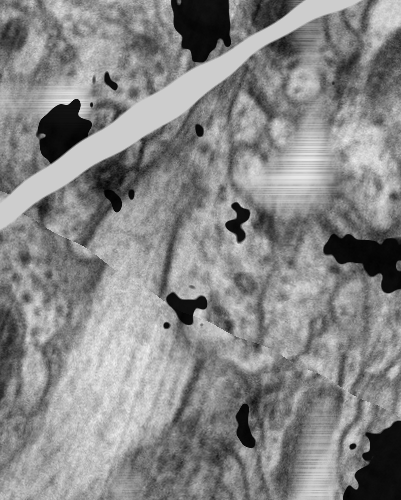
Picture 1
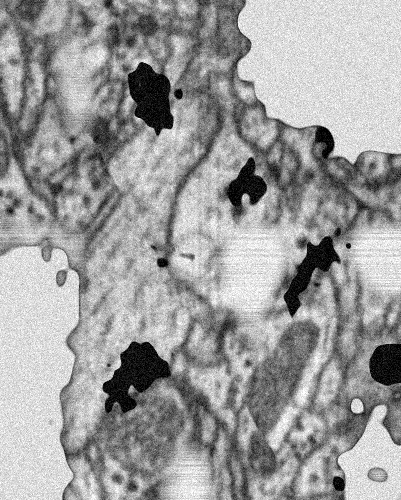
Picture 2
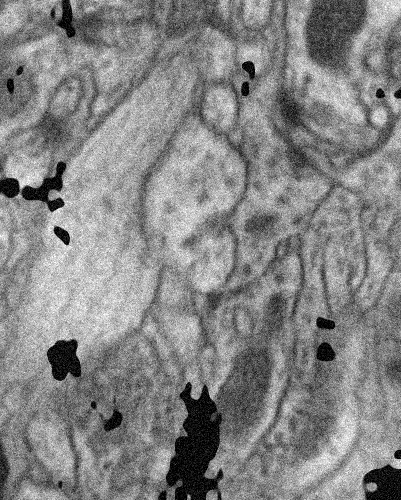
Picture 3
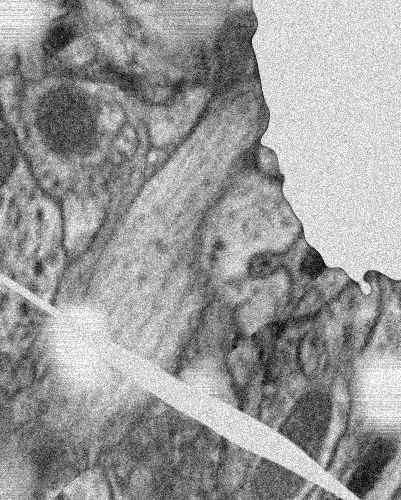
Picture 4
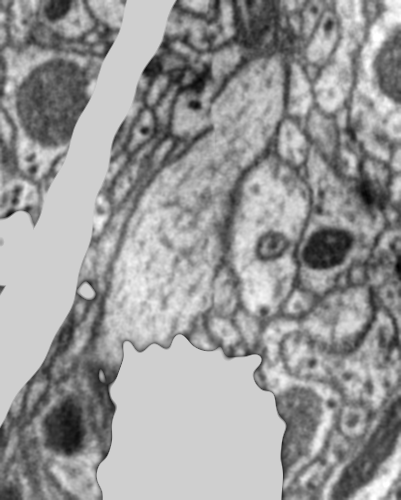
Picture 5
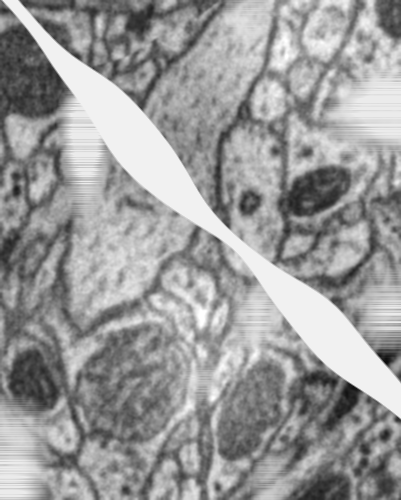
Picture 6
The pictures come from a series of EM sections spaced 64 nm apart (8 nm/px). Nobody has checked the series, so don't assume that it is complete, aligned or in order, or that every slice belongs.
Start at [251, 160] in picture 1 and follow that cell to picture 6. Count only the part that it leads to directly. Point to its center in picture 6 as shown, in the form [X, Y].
[268, 100]

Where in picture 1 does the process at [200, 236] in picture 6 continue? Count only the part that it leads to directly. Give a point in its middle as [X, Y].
[221, 387]

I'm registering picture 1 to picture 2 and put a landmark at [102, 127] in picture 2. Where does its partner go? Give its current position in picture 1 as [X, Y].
[107, 173]

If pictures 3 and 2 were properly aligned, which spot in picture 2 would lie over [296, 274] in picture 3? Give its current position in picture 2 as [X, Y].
[328, 303]

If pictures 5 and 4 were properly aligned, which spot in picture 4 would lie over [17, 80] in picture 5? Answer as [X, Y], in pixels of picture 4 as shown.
[32, 98]

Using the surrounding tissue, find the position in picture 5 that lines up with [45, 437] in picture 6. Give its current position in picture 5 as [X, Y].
[71, 484]

